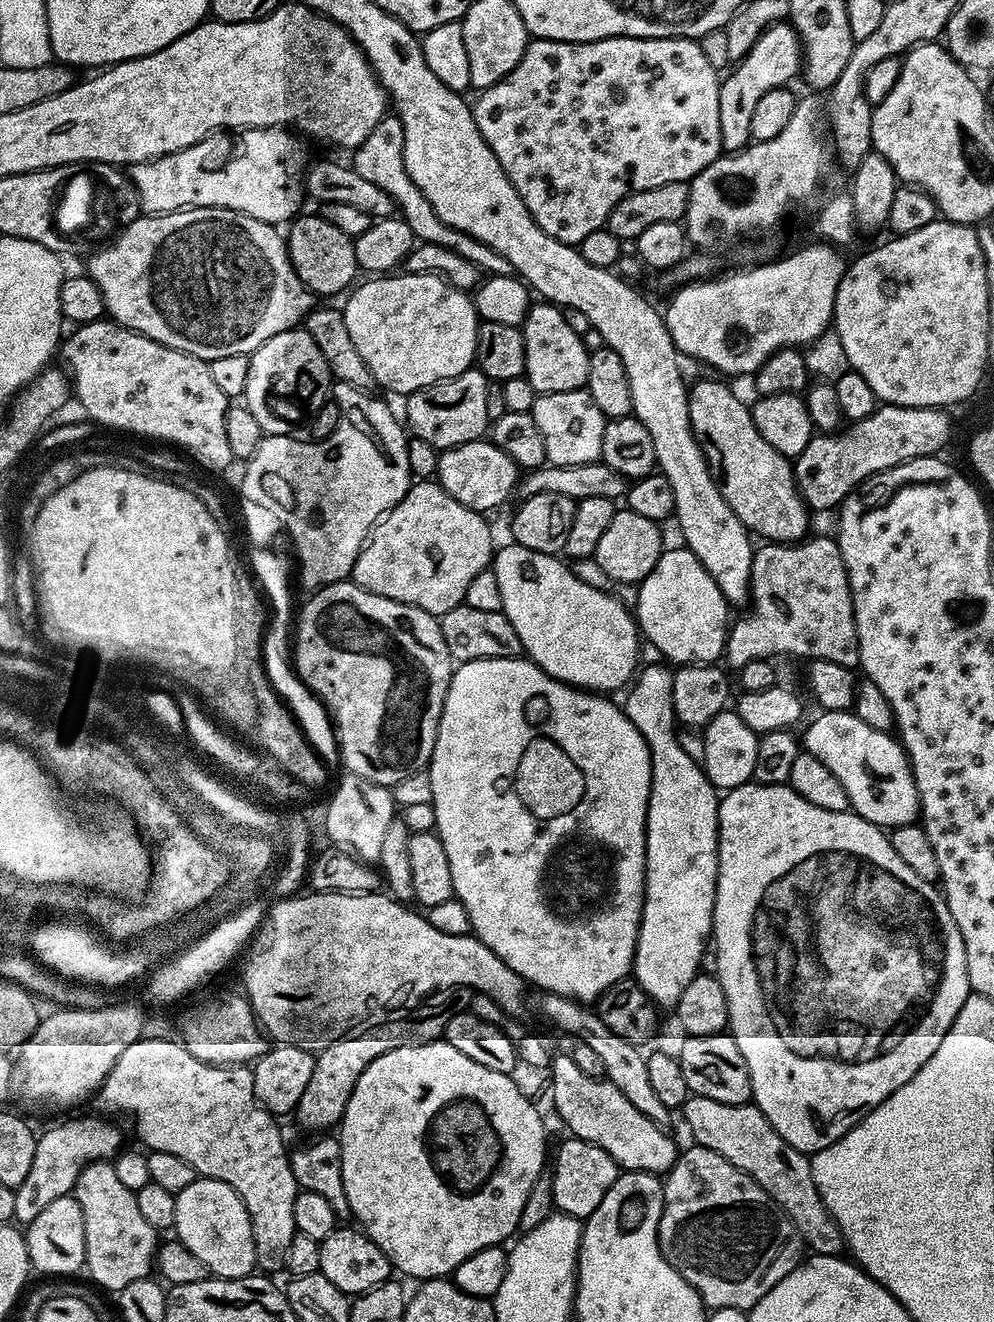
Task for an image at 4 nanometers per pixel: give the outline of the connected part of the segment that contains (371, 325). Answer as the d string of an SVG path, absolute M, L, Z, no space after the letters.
M380 274L365 280L368 280L365 284L357 283L347 293L348 301L342 304L342 311L350 329L350 339L358 354L362 354L362 362L370 366L370 374L374 374L381 389L401 394L417 392L473 367L482 321L476 314L476 305L469 293L452 287L448 281L434 274Z

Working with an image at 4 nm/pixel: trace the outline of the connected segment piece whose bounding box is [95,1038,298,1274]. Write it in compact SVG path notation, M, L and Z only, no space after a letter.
M141 1038L122 1050L118 1062L114 1062L110 1074L100 1085L95 1100L101 1108L99 1111L109 1117L116 1118L119 1112L132 1116L136 1136L145 1144L145 1149L178 1154L178 1158L186 1158L201 1177L229 1184L242 1198L252 1219L256 1268L264 1274L276 1274L272 1272L287 1265L288 1247L298 1235L294 1222L294 1198L298 1185L292 1173L289 1149L284 1149L284 1136L276 1125L279 1123L256 1100L251 1067L198 1062L198 1058L175 1039Z

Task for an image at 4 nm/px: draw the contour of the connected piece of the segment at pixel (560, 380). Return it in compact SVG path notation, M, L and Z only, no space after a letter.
M547 302L539 303L533 303L529 307L528 316L522 325L526 350L524 375L528 377L530 386L534 386L538 394L584 388L588 382L590 355L588 348L578 333L570 330L563 311L557 305Z

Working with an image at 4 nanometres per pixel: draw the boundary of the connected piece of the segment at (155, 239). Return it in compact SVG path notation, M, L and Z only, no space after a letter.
M182 208L178 212L142 214L134 222L123 225L116 238L113 244L98 249L89 258L86 268L87 276L96 283L98 290L102 290L105 313L122 327L142 334L159 344L170 346L174 350L194 354L206 361L227 358L230 354L248 356L255 352L258 346L262 346L262 342L274 338L274 334L282 334L297 327L314 307L313 292L303 284L296 271L292 269L292 260L288 256L288 242L282 235L281 229L277 225L267 224L258 218L250 218L241 212L225 208Z

